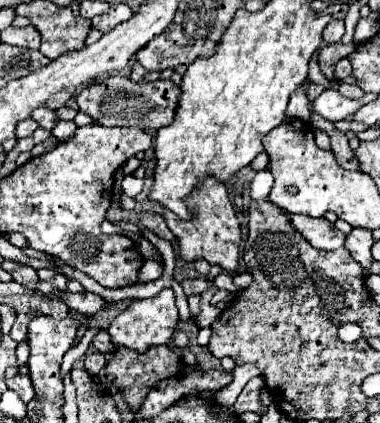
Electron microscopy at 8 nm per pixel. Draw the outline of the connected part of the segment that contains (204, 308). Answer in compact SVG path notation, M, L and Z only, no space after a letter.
M205 291L205 293L201 293L201 311L199 311L199 317L193 319L193 323L195 323L199 329L211 327L211 323L213 323L213 321L219 317L219 313L221 313L219 307L211 307L211 305L209 305L213 293L215 293L215 291Z

